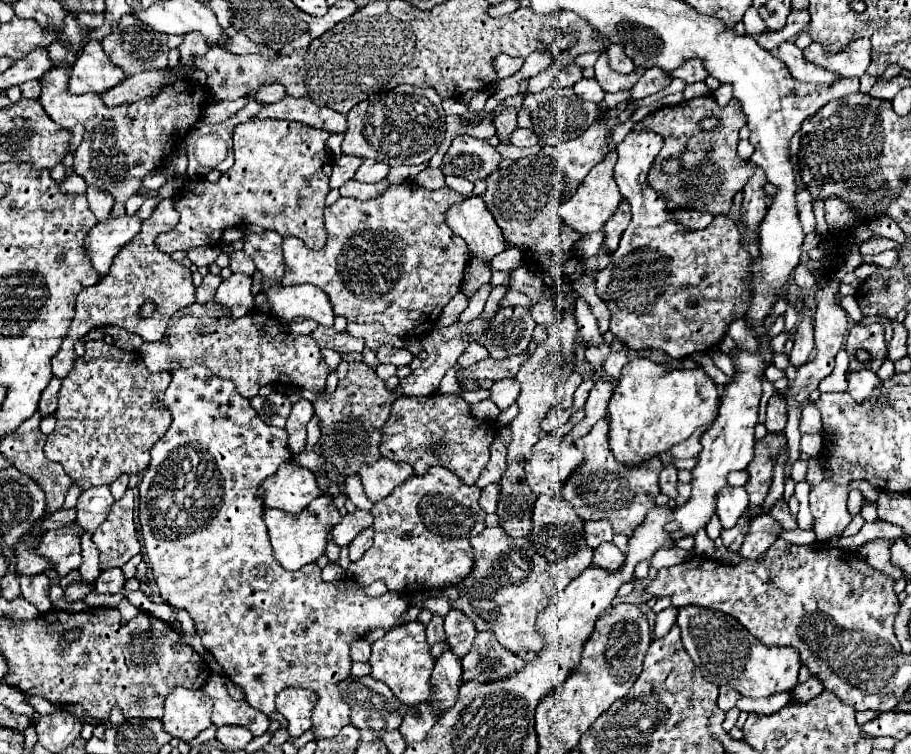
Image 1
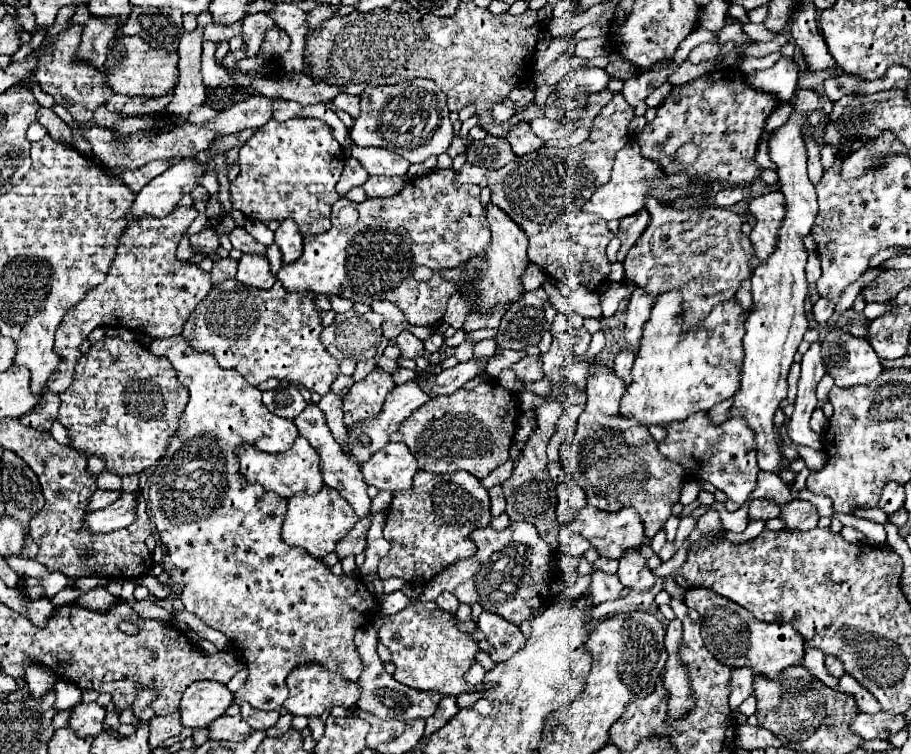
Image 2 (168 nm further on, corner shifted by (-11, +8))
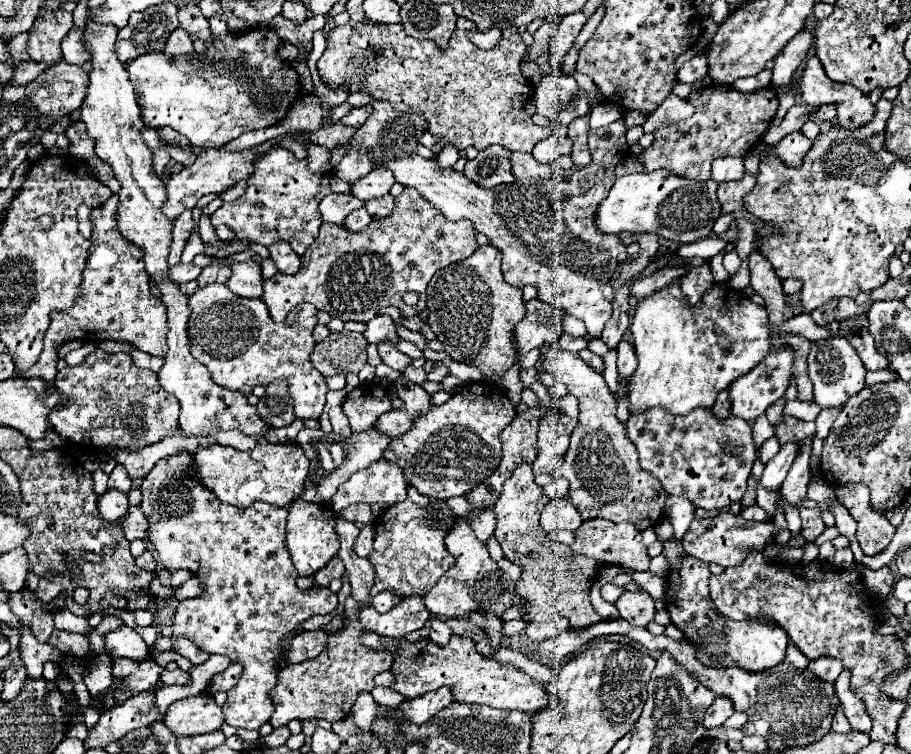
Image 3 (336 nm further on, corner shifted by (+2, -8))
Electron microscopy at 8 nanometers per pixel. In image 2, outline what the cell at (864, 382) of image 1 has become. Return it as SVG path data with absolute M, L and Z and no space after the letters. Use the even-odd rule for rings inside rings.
M832 330L824 336L822 360L836 386L842 388L870 384L884 372L884 366L868 340L842 330Z

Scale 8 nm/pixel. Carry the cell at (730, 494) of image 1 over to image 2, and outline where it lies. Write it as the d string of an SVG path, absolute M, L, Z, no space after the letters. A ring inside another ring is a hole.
M696 412L682 422L668 424L666 432L668 432L666 440L658 444L658 450L666 458L682 464L686 474L694 478L700 476L700 480L708 480L738 506L748 502L748 498L754 492L754 484L760 468L756 464L754 432L748 428L748 424L742 418L730 418L720 426L714 426L708 422L706 412Z

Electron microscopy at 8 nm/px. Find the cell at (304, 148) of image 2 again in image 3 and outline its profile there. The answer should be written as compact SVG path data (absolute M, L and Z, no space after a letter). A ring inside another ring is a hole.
M311 144L305 160L297 160L291 150L275 146L255 164L255 172L247 178L249 186L241 200L223 202L223 206L211 216L213 226L227 224L237 238L251 240L261 246L271 246L277 240L285 240L299 256L303 256L315 242L321 226L317 206L327 194L331 194L329 180L333 166L329 160L331 152L317 144Z

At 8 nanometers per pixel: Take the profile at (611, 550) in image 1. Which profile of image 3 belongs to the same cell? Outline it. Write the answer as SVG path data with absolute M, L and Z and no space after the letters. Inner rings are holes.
M623 592L623 596L615 602L623 620L631 626L647 626L655 616L653 598L647 592Z

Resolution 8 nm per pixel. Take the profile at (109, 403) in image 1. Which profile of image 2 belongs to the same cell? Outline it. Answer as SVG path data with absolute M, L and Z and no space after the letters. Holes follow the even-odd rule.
M106 336L100 342L92 344L90 352L80 358L74 382L66 392L60 394L60 400L62 404L58 412L58 422L70 432L70 448L82 452L84 456L100 456L108 472L124 476L140 474L162 458L166 450L166 440L170 440L170 436L176 432L178 420L188 402L188 390L178 382L178 374L166 358L154 356L140 342L124 342L118 336Z

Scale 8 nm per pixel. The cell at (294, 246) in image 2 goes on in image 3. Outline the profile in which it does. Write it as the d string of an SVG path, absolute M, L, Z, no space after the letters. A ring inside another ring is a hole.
M279 240L279 242L271 244L269 252L271 252L271 260L277 264L279 272L295 274L301 268L299 256L293 252L293 248L285 240Z

